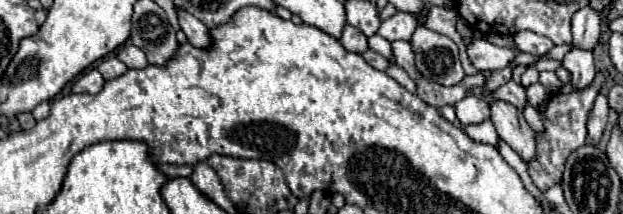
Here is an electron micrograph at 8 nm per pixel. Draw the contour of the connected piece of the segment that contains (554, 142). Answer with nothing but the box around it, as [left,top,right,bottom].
[528,82,602,192]

